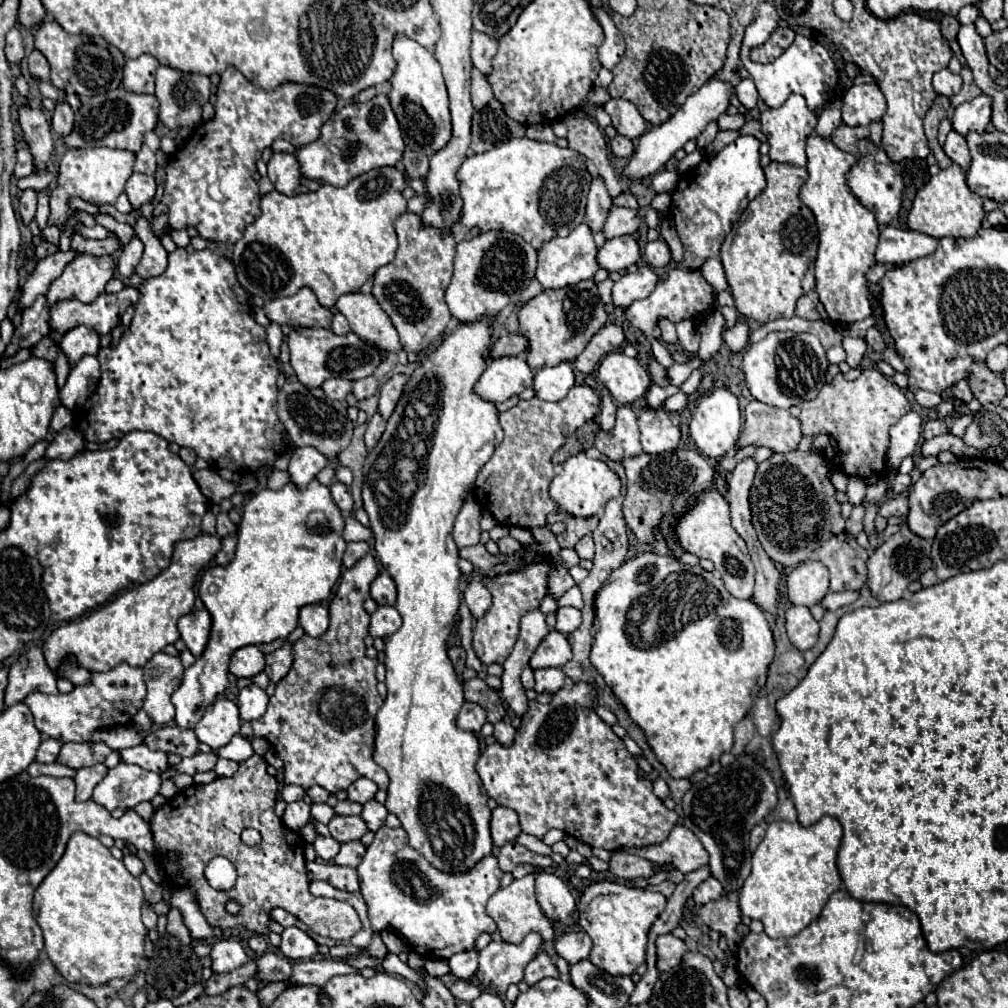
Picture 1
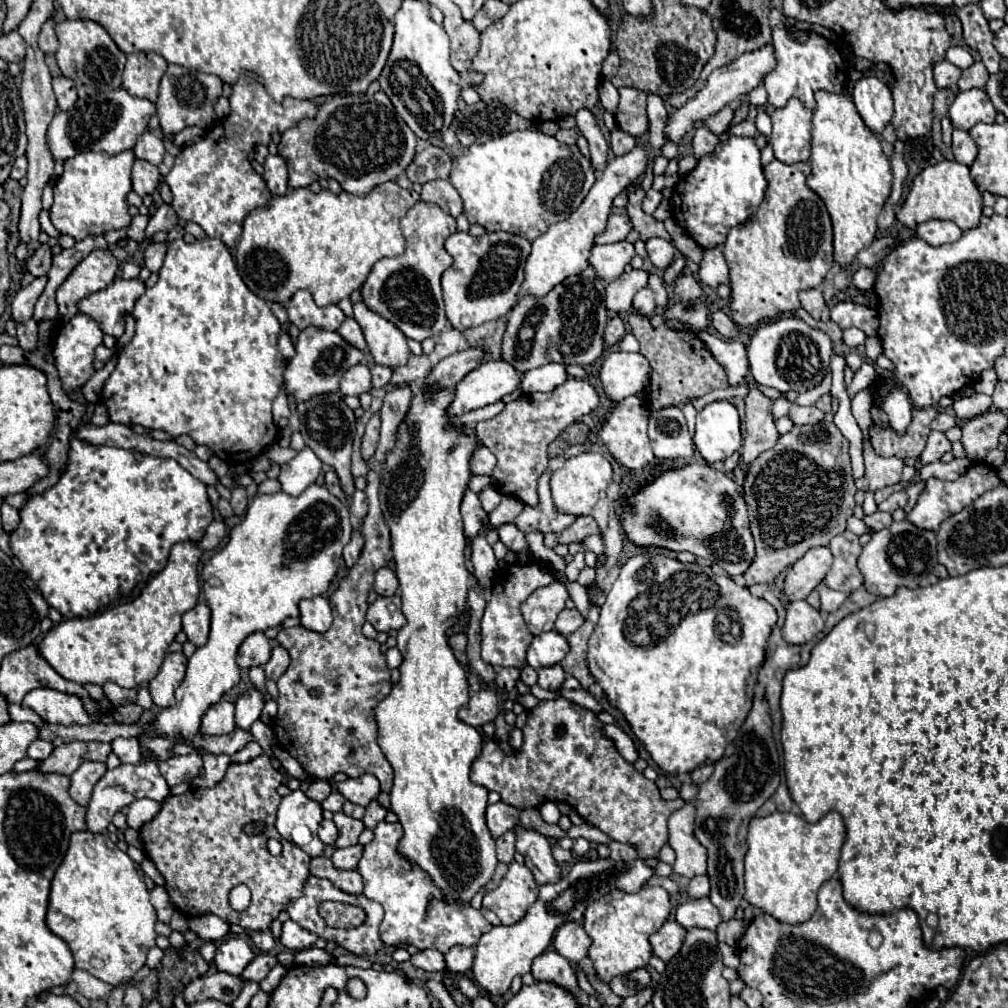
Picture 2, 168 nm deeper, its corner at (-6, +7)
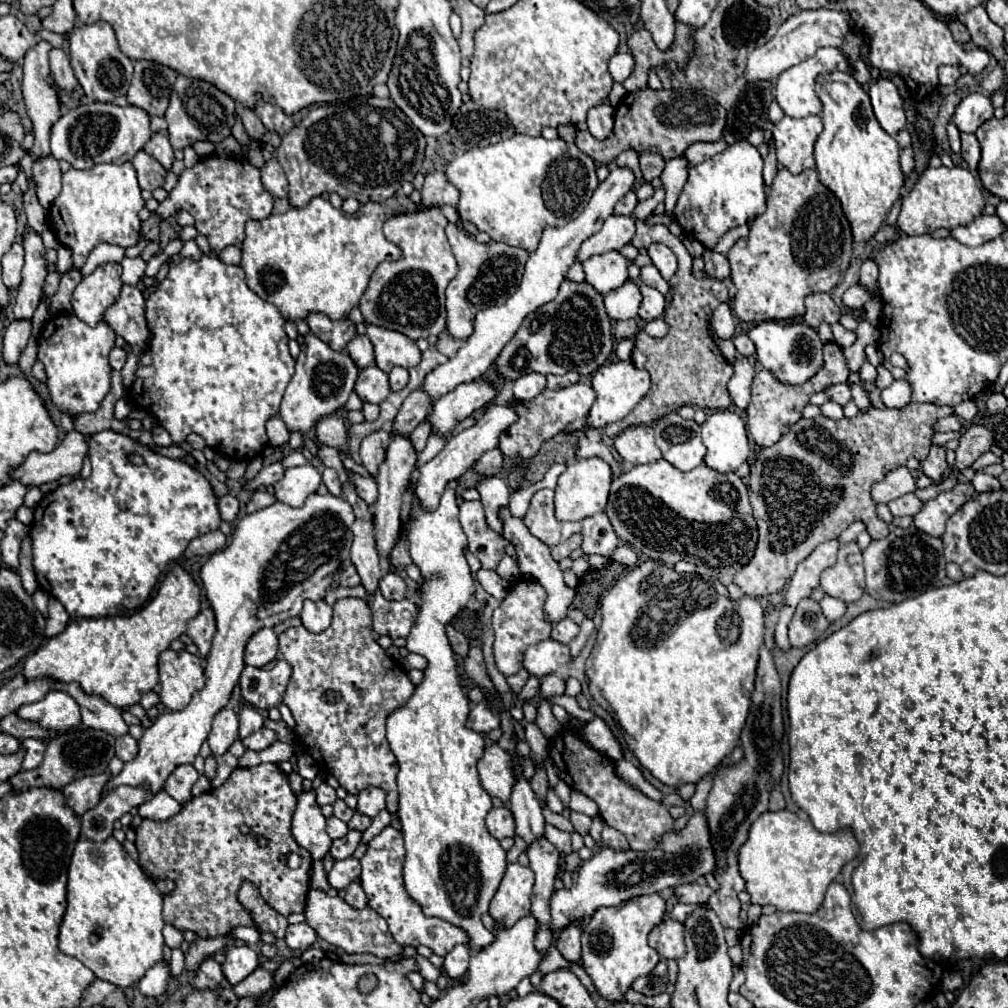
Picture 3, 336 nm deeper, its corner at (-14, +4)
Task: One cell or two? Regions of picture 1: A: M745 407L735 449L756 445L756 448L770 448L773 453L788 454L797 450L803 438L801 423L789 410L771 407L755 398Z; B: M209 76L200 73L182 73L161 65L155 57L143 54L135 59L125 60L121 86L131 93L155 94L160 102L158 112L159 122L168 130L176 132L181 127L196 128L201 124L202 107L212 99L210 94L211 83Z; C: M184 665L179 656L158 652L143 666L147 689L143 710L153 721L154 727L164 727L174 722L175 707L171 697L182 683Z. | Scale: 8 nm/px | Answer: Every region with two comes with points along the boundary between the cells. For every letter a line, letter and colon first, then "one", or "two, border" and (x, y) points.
A: one
B: two, border (160, 65), (156, 68), (154, 74), (155, 93)
C: one

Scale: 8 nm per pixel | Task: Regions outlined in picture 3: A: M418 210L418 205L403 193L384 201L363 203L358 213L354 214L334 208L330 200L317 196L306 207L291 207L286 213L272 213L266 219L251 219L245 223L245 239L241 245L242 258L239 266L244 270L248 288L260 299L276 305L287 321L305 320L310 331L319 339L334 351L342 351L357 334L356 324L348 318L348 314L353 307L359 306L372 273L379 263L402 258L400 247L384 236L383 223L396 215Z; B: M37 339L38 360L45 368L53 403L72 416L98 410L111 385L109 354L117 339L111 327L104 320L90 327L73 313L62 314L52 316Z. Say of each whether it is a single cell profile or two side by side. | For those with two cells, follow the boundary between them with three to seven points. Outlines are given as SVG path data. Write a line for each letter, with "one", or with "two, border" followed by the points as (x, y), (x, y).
A: two, border (347, 318), (335, 319), (324, 312), (311, 311), (305, 319)
B: one

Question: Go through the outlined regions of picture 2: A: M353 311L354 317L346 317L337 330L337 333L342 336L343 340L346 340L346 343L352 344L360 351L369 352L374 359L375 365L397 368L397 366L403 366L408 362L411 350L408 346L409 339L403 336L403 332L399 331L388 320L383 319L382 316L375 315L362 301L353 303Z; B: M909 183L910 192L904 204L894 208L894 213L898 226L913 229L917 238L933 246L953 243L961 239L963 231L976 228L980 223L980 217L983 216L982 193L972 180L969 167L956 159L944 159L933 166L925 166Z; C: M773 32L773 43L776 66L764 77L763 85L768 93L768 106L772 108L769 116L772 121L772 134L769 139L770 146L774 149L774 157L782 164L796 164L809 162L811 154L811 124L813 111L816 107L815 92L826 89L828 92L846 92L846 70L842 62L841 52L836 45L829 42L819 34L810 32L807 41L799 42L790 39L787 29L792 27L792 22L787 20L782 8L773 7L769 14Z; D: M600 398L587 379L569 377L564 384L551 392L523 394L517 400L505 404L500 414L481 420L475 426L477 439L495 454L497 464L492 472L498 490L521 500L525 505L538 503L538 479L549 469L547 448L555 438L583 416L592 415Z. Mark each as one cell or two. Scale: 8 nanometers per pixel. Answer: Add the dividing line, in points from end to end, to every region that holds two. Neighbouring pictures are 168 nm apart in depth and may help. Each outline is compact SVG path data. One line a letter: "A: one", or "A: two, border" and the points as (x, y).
A: two, border (353, 317), (361, 329), (367, 351)
B: two, border (914, 229), (919, 223), (937, 218), (951, 220), (963, 230)
C: two, border (772, 109), (783, 106), (792, 97), (797, 97), (812, 111)
D: one

